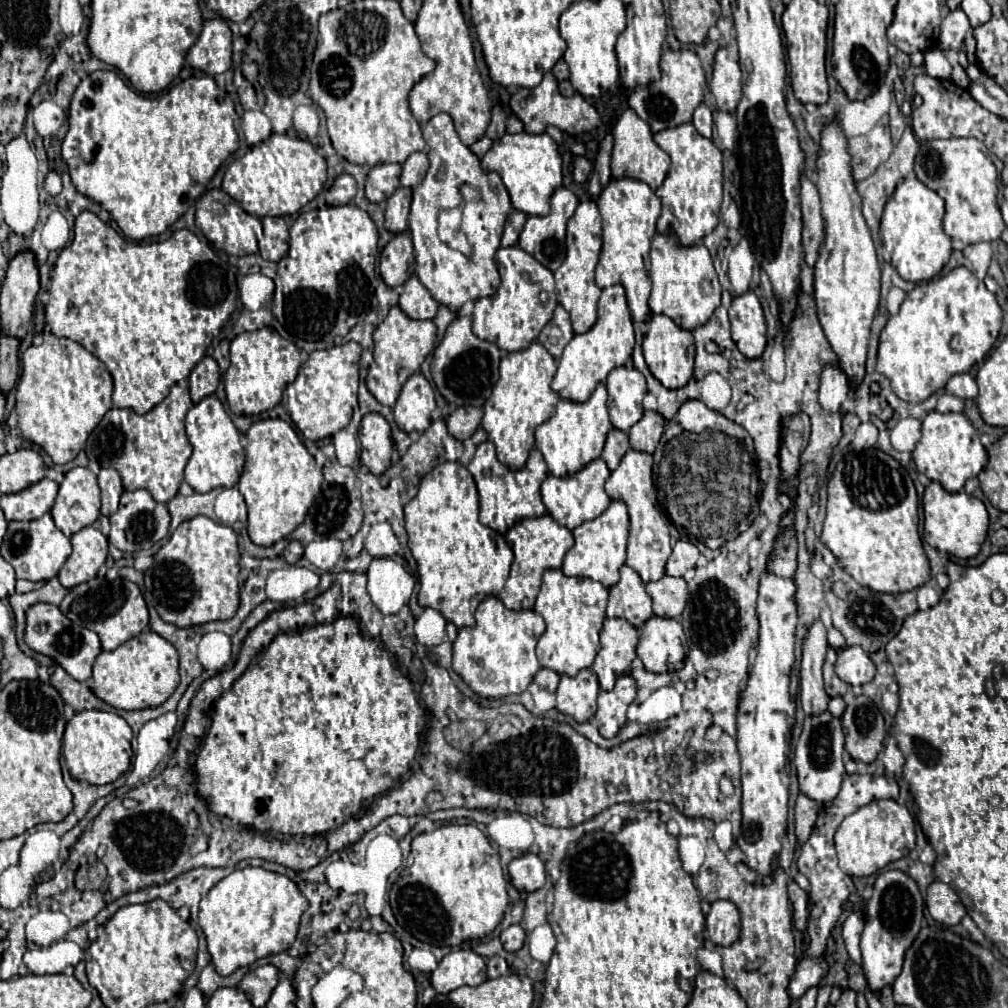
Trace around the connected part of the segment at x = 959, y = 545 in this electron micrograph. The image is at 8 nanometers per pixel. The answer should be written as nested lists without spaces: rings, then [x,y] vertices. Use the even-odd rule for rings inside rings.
[[[931,482],[925,488],[925,496],[923,496],[923,516],[925,516],[923,540],[929,546],[937,548],[939,552],[953,554],[961,560],[975,558],[979,554],[985,534],[989,530],[989,514],[981,500],[965,494],[963,490],[949,494],[939,482]]]

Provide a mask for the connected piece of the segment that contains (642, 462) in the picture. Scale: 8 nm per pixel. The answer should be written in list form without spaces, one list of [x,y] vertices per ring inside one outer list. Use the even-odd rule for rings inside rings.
[[[629,450],[617,470],[611,472],[605,490],[609,498],[623,500],[629,508],[629,544],[627,544],[627,566],[631,566],[643,582],[659,580],[665,574],[665,562],[671,554],[671,542],[669,542],[669,528],[667,528],[667,518],[663,512],[655,508],[655,486],[653,486],[653,456],[639,452],[639,450]]]

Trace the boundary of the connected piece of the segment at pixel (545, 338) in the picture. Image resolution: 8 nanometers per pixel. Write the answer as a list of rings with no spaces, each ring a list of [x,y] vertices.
[[[559,304],[555,308],[555,314],[551,318],[551,322],[545,324],[545,328],[541,330],[539,334],[539,342],[551,352],[551,356],[555,360],[561,358],[561,352],[563,348],[567,346],[567,342],[575,336],[573,332],[573,326],[571,326],[571,318],[569,318],[569,312]]]

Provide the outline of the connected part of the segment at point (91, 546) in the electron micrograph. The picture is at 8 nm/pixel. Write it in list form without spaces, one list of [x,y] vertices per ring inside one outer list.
[[[87,526],[73,534],[71,544],[73,552],[57,574],[67,590],[95,578],[101,564],[107,560],[107,538],[95,526]]]

